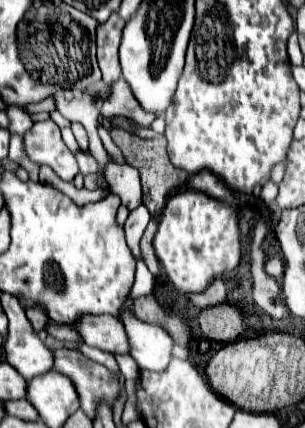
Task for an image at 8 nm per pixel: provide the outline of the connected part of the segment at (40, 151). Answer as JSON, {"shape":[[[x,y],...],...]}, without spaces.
{"shape":[[[52,120],[35,122],[24,135],[26,153],[40,165],[50,165],[58,177],[72,181],[78,173],[78,163],[60,137],[60,129]]]}

